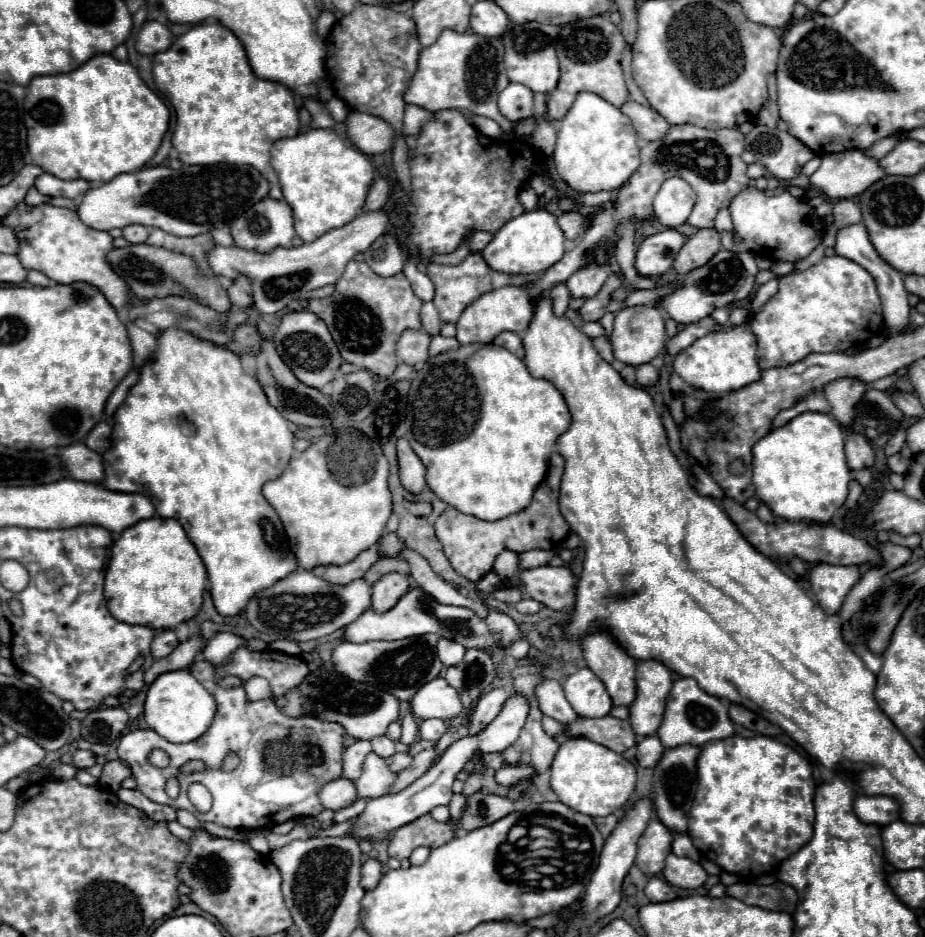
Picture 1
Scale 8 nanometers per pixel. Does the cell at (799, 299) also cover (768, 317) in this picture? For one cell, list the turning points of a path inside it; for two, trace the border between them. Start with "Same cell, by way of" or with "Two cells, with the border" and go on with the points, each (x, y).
Same cell, by way of (783, 307)

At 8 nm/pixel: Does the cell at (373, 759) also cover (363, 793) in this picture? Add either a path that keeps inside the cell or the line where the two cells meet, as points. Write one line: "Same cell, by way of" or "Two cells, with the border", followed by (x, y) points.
Same cell, by way of (374, 778)

